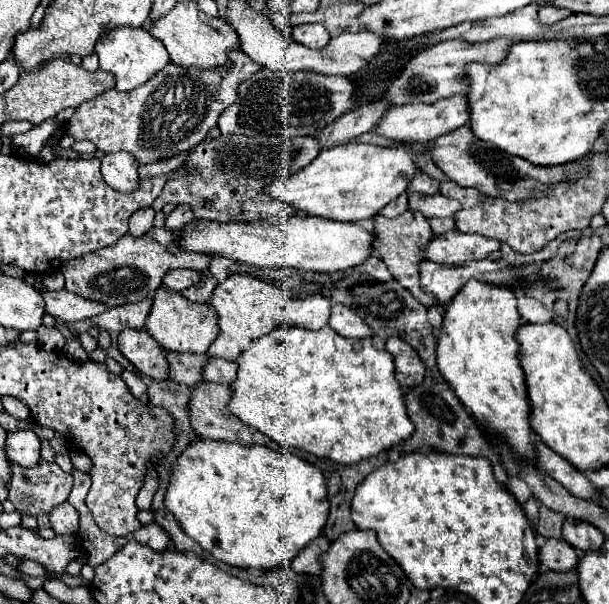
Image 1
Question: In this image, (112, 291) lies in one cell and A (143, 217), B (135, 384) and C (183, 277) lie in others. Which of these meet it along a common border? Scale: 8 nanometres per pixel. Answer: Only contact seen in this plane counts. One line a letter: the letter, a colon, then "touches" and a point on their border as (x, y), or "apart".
A: touches (139, 236)
B: apart
C: touches (177, 268)

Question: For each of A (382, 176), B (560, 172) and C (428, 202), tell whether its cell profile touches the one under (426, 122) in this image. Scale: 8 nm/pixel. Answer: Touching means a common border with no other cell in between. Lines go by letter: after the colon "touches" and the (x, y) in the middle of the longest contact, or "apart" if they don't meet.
A: touches (413, 145)
B: touches (447, 132)
C: apart

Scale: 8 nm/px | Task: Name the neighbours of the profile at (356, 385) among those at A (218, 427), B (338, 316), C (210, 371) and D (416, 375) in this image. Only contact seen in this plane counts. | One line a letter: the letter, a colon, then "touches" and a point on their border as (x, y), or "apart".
A: touches (241, 420)
B: touches (347, 336)
C: touches (236, 372)
D: touches (394, 367)

